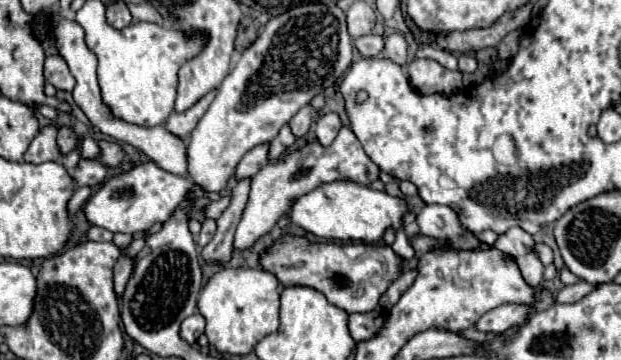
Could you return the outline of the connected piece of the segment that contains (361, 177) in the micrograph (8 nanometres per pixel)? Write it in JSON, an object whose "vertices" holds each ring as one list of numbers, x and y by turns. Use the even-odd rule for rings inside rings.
{"vertices":[[341,128,329,148,313,140,305,144,303,150,295,150,291,154,285,154,281,160,267,164,251,178,249,202,237,226,233,248,235,250,251,248,261,236,271,232,271,228,279,222,281,216,285,216,291,210,291,204,295,204,299,196,305,196,307,192,315,190,319,184,327,184,335,180,351,180,357,184,369,184,377,178,379,178,379,168,369,160,369,156,365,154,359,140,349,128]]}

